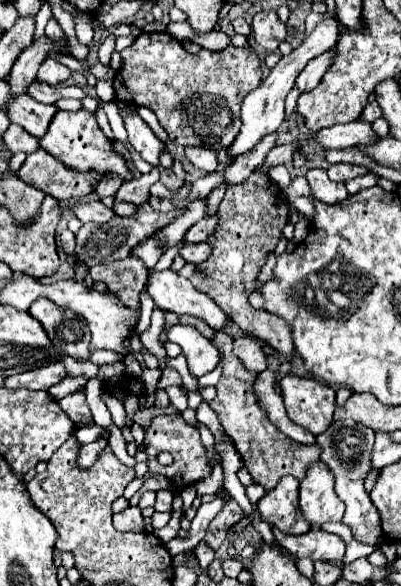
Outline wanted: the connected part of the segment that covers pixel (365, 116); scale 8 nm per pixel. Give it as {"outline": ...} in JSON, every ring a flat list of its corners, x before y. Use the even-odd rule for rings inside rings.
{"outline":[[372,101,372,103,368,103,368,105,364,107,364,111,362,111,362,115,360,115,358,119,360,119,360,121,366,121,366,123,372,123,372,121,378,119,378,117,382,117,382,111,380,111,378,103]]}

